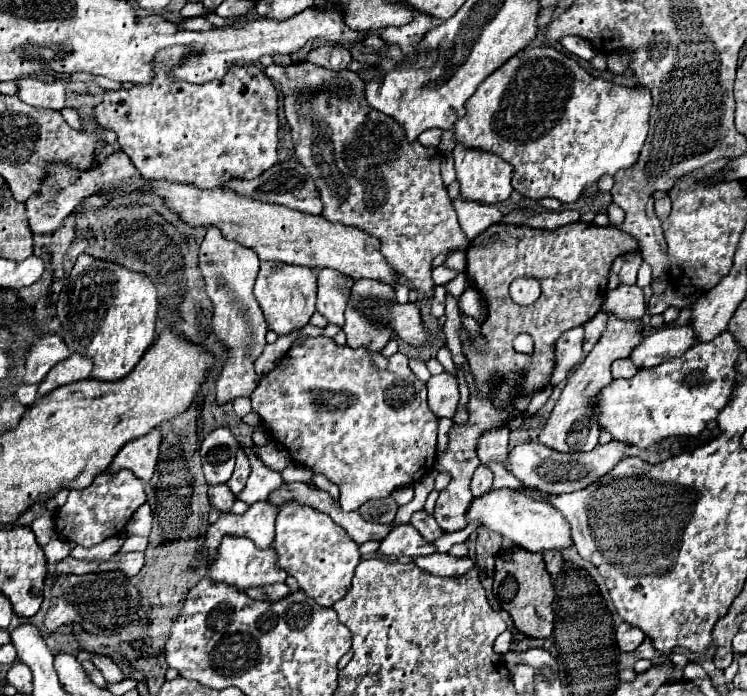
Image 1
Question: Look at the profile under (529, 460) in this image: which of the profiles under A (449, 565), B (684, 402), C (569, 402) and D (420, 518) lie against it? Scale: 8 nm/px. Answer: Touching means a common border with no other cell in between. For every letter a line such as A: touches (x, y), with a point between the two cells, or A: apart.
A: apart
B: touches (622, 442)
C: touches (564, 452)
D: apart

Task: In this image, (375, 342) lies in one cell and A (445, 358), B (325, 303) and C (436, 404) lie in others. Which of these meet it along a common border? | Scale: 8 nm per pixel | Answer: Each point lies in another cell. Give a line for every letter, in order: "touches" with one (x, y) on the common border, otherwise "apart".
A: apart
B: touches (343, 314)
C: apart

